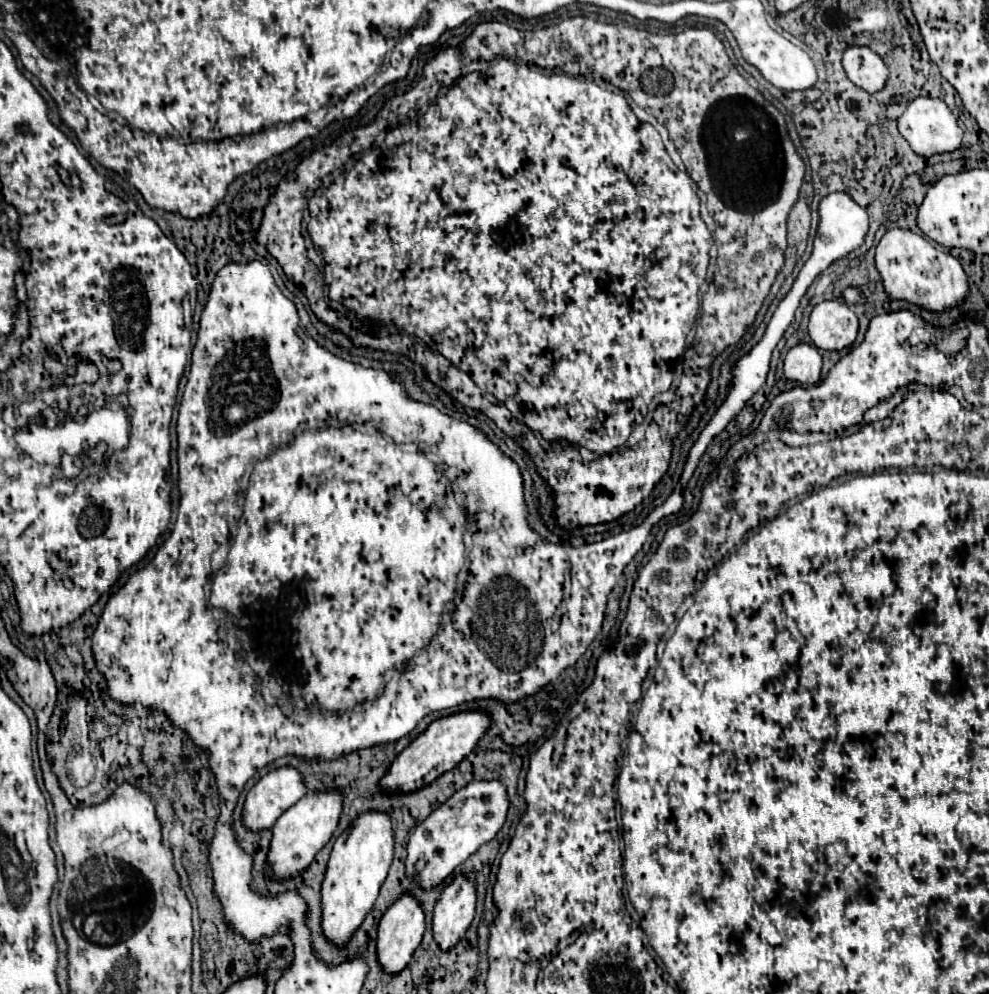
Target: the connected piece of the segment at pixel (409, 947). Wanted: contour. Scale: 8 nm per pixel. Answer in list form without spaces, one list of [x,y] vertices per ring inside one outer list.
[[[401,896],[401,900],[397,900],[397,904],[393,904],[393,908],[389,908],[379,922],[377,960],[385,974],[389,976],[399,974],[409,964],[415,948],[421,944],[423,932],[425,932],[425,914],[421,910],[421,904],[413,896]]]

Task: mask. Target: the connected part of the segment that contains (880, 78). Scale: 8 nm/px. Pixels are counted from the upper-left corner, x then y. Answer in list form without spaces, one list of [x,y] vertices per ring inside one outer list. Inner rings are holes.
[[[867,46],[847,48],[843,54],[843,68],[849,80],[867,92],[879,92],[889,78],[889,70],[881,56]]]

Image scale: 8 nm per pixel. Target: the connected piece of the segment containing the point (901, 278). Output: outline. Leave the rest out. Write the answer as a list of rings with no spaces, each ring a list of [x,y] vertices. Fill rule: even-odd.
[[[887,230],[877,244],[875,266],[891,300],[907,300],[929,310],[945,310],[961,302],[969,292],[967,274],[957,258],[937,250],[927,238],[909,230]]]

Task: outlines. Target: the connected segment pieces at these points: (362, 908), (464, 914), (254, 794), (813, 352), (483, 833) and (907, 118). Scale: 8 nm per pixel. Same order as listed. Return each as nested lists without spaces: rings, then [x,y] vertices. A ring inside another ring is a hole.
[[[379,812],[359,816],[333,844],[327,862],[325,880],[321,884],[321,930],[337,948],[345,948],[369,910],[373,908],[379,888],[393,860],[393,828],[391,820]]]
[[[457,874],[453,878],[453,882],[445,886],[445,890],[443,890],[439,902],[435,904],[435,910],[433,910],[431,928],[433,928],[433,938],[435,938],[437,946],[443,952],[455,948],[459,944],[459,940],[465,936],[469,924],[473,922],[473,916],[475,916],[475,886],[463,874]]]
[[[277,768],[265,774],[247,794],[243,804],[243,824],[259,834],[273,828],[277,818],[305,796],[305,784],[295,768]]]
[[[797,344],[793,346],[785,360],[783,360],[783,374],[789,380],[801,382],[801,384],[815,384],[819,382],[821,374],[821,356],[815,346],[809,344]]]
[[[499,780],[491,782],[471,782],[459,792],[455,792],[441,808],[431,812],[411,834],[407,842],[405,874],[409,880],[417,882],[423,890],[431,890],[453,876],[455,868],[463,864],[477,848],[501,830],[507,816],[509,800],[507,790]]]
[[[923,96],[915,98],[899,118],[899,132],[909,142],[909,146],[921,156],[953,152],[961,146],[963,138],[963,130],[959,128],[957,118],[947,108],[947,104],[941,98],[923,98]]]

